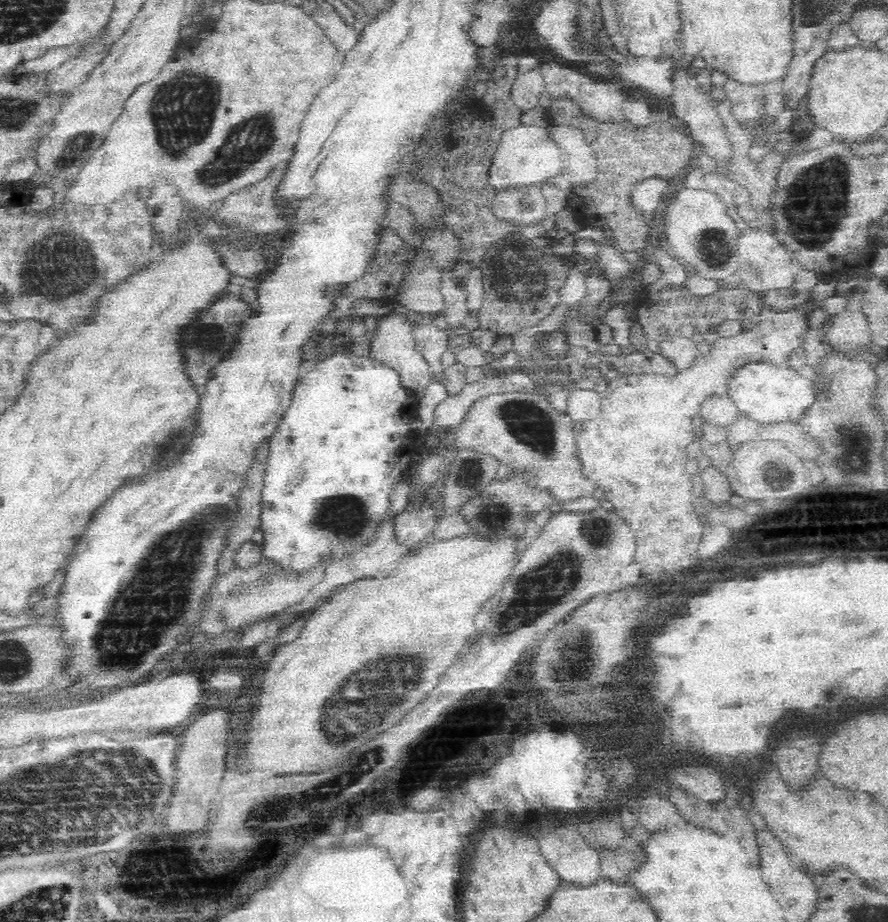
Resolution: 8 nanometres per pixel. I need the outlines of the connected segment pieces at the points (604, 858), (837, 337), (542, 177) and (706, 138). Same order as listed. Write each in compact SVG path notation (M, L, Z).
M623 835L622 840L619 842L619 845L612 850L612 847L602 847L598 849L599 852L599 876L612 882L620 882L627 878L627 874L635 869L643 857L642 852L640 852L640 846L636 846L634 838L632 835L625 836Z
M844 310L842 314L834 317L832 328L823 336L826 336L826 343L834 343L838 346L842 344L868 345L871 343L870 323L866 313L861 310L858 312Z
M520 125L506 129L490 166L490 184L499 193L508 187L544 184L547 178L558 174L566 164L560 150L554 144L548 127Z
M688 64L678 67L678 70L674 72L674 78L672 80L674 80L676 90L672 94L672 115L690 132L690 136L694 140L702 142L706 154L710 154L710 156L718 158L720 162L724 162L730 156L730 144L726 140L723 122L714 110L713 100L699 86L698 80L696 80L697 76L692 76L690 70L692 70L692 65Z

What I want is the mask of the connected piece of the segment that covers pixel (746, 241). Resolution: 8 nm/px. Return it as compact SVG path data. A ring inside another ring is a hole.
M748 228L738 236L738 256L740 256L740 278L747 289L761 295L769 290L792 286L797 281L798 269L790 258L790 253L766 228ZM748 272L748 276L746 276Z

